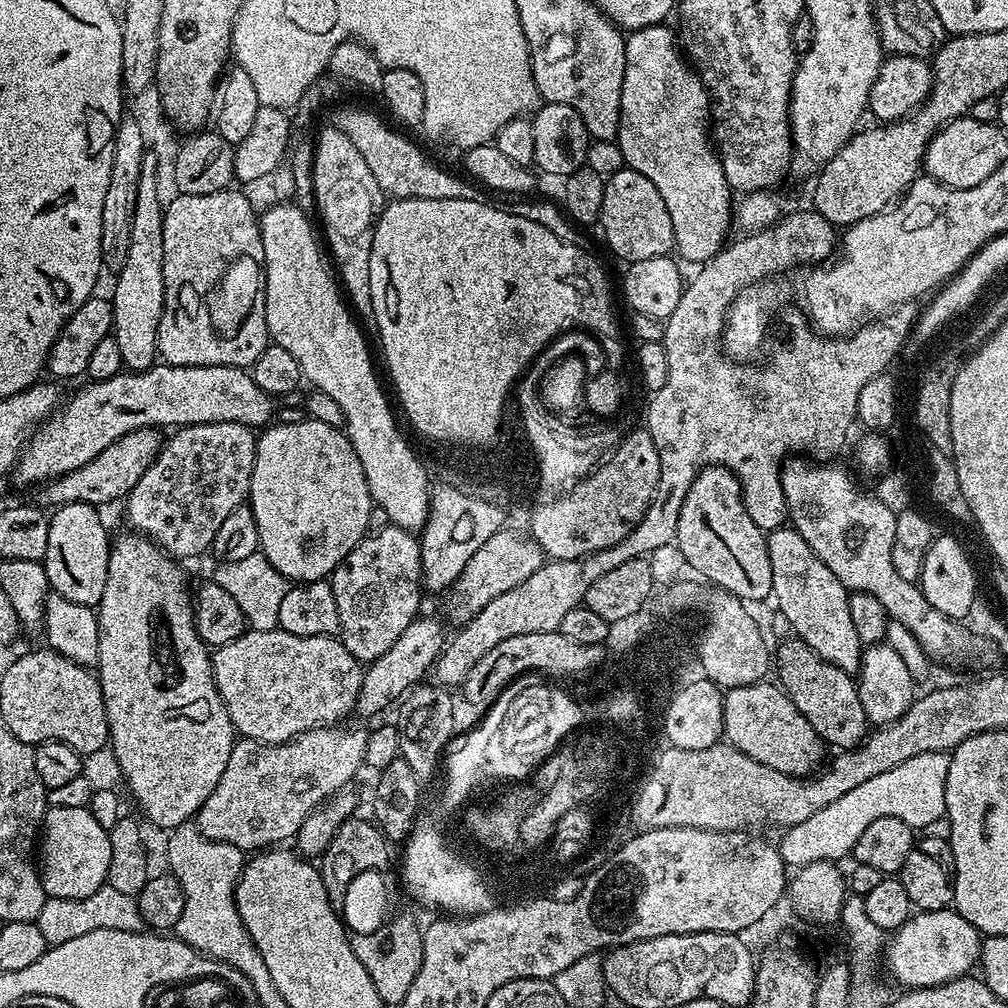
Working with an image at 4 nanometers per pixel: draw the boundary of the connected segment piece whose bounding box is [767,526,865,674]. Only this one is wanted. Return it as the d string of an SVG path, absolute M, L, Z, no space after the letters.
M785 526L767 533L770 570L772 571L772 596L784 615L784 620L793 628L795 635L818 658L853 674L860 671L860 659L865 645L861 644L854 622L850 619L850 595L847 588L834 578L830 566L810 550L810 542L802 538L795 528Z

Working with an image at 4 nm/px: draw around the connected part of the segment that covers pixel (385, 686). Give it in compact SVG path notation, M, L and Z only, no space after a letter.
M417 618L411 626L382 654L377 660L371 661L363 669L364 680L361 682L360 696L356 700L355 711L364 716L376 716L392 699L403 697L412 691L417 684L425 679L424 676L433 671L434 665L446 647L446 636L436 620Z

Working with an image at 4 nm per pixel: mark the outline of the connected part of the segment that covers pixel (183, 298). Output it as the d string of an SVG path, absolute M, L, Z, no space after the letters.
M225 190L223 192L215 192L214 194L202 194L201 196L186 196L183 194L173 195L172 201L167 201L164 210L164 229L162 230L162 250L164 251L164 269L162 270L162 278L164 279L164 309L162 310L162 318L158 322L158 342L156 350L159 359L166 364L177 364L178 366L234 366L235 368L247 369L258 358L258 354L262 354L262 350L266 350L270 343L268 327L266 326L266 306L264 305L264 251L262 250L262 238L260 237L260 221L258 219L257 209L252 209L252 204L240 192L232 192L233 190Z

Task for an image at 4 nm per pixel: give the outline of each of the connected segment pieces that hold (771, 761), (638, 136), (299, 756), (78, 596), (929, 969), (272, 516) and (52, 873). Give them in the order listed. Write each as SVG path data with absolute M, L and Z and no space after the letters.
M768 683L747 684L724 692L723 739L754 758L754 762L762 762L787 776L811 777L825 763L826 745L784 689Z
M667 23L655 24L627 33L618 143L625 165L650 178L658 194L662 194L662 202L666 202L666 210L670 210L670 222L674 226L675 251L681 252L688 260L703 262L711 260L729 239L728 227L734 224L734 192L728 187L720 157L710 139L708 92L682 55L677 33L673 29L671 32L668 27Z
M318 727L302 733L286 744L259 744L256 740L237 739L226 762L226 770L214 786L210 798L196 813L194 823L201 834L211 840L224 840L245 850L260 850L265 846L276 846L279 840L291 841L311 812L321 804L347 789L348 784L360 768L365 767L365 754L369 729Z
M82 502L59 505L53 512L56 513L51 513L48 521L46 554L42 561L48 587L62 594L62 598L70 598L70 602L99 605L102 590L106 590L110 547L110 535L104 529L104 520L93 505Z
M951 907L937 912L917 911L891 933L886 944L888 968L905 989L937 988L948 980L969 975L977 967L981 943L981 933Z
M303 419L298 421L297 424L273 423L259 433L256 442L256 461L252 471L252 490L250 493L250 507L254 514L254 522L258 522L260 552L270 562L270 566L274 566L274 570L278 570L290 582L307 582L331 577L333 570L346 558L346 554L350 554L350 550L354 550L354 546L364 539L369 531L368 523L372 520L372 512L374 513L370 486L366 482L362 462L358 462L358 454L354 454L354 446L348 441L347 435L341 429L331 428L317 420Z
M74 806L49 807L44 813L42 831L38 836L38 871L45 897L62 899L89 898L106 884L110 870L110 838L108 829L98 826L94 814L86 808Z

